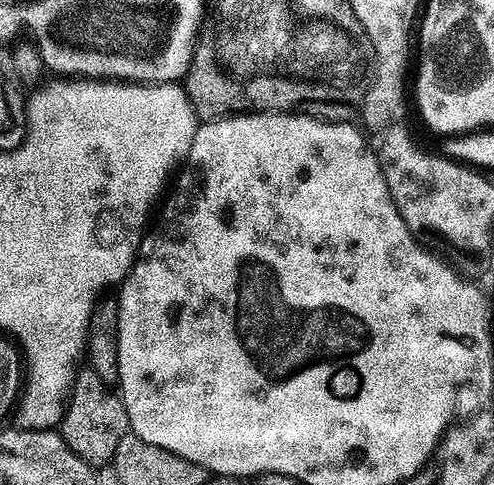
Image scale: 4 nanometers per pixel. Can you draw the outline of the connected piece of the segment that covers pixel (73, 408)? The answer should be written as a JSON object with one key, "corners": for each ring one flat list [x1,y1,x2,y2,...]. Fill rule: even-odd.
{"corners":[[90,369,80,370,71,385,61,420,61,434,69,449,73,449,73,453,89,466,102,469,114,460,117,445,121,437,128,435,130,425,122,398]]}

